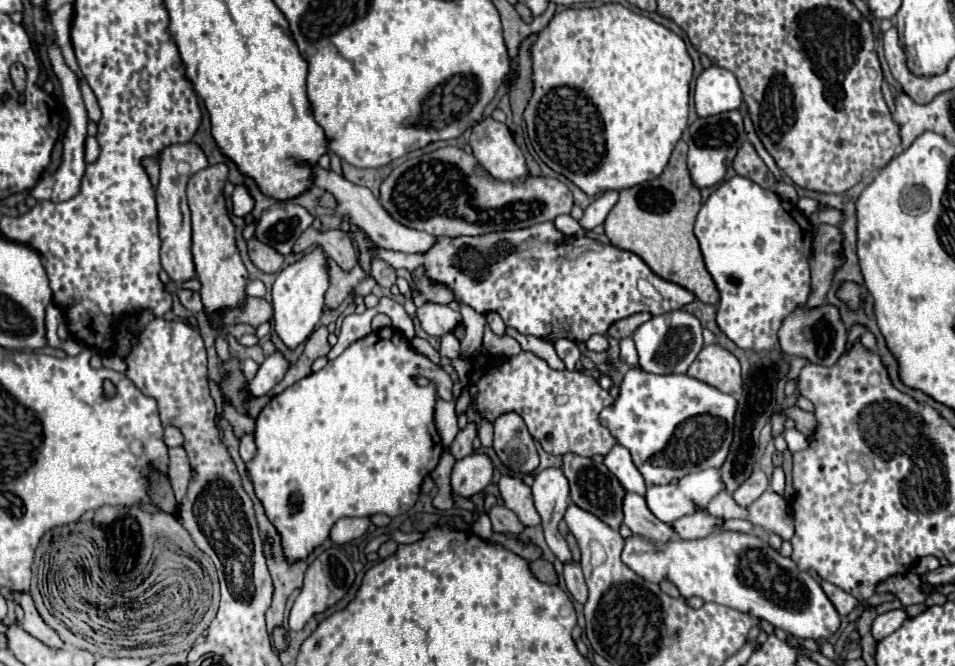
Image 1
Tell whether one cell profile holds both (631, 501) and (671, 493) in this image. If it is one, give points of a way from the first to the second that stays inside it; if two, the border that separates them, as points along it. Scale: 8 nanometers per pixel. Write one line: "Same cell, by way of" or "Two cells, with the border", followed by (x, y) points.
Two cells, with the border (644, 495), (650, 512), (660, 522), (672, 525)

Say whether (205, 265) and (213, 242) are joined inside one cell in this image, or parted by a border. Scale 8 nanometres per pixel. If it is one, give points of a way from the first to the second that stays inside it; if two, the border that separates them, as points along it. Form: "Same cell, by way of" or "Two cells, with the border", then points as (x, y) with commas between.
Same cell, by way of (213, 255)

